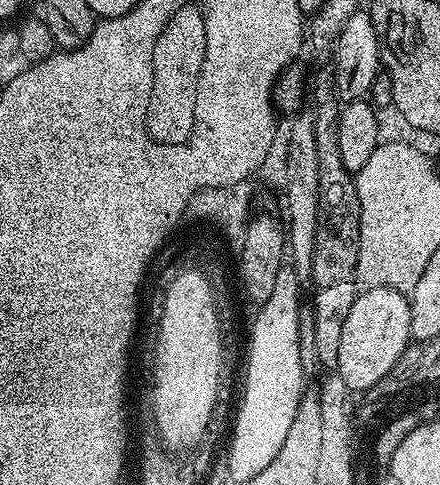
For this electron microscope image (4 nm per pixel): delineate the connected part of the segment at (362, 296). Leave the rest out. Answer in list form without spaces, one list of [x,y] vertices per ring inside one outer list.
[[[377,284],[371,290],[364,289],[357,295],[351,311],[344,320],[343,331],[340,335],[340,348],[336,374],[340,382],[351,392],[369,392],[376,384],[374,368],[384,368],[382,362],[382,328],[390,320],[390,312],[394,308],[392,289],[385,284]]]

